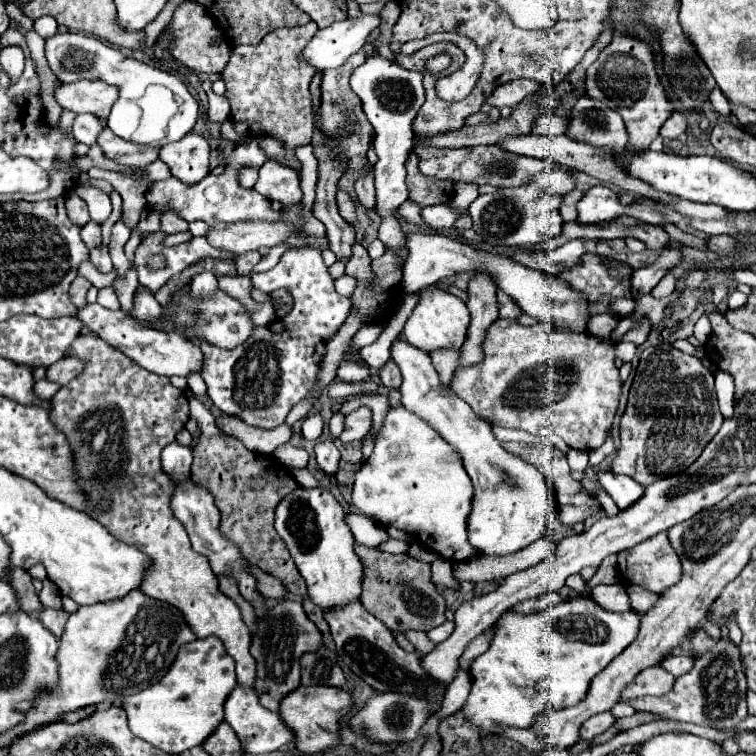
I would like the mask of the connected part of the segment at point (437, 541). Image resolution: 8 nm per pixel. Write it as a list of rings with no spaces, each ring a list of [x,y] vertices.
[[[404,406],[390,408],[382,426],[382,432],[376,440],[372,456],[362,464],[354,480],[352,504],[366,516],[372,516],[382,526],[394,526],[410,534],[412,540],[422,542],[432,552],[440,554],[448,562],[462,562],[474,556],[474,548],[466,538],[466,518],[470,512],[472,482],[464,472],[460,456],[448,446],[426,422],[416,414],[410,414]]]

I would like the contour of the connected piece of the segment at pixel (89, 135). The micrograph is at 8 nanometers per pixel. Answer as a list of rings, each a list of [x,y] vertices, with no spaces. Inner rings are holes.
[[[78,114],[76,120],[74,120],[74,138],[82,144],[88,144],[88,146],[96,146],[98,142],[98,136],[100,136],[100,130],[104,128],[102,120],[96,118],[94,114]]]

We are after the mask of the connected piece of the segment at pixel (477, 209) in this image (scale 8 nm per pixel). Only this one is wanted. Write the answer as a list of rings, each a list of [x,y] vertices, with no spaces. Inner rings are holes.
[[[558,164],[552,170],[538,174],[528,186],[504,188],[496,194],[478,196],[470,206],[468,214],[472,216],[472,230],[486,244],[504,244],[504,246],[532,246],[546,242],[554,236],[560,236],[564,220],[560,218],[560,196],[574,188],[574,176],[568,170],[562,170]]]

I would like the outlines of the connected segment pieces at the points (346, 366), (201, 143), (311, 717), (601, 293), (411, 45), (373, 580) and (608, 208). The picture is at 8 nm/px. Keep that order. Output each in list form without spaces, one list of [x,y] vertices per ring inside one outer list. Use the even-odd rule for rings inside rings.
[[[350,344],[348,350],[344,352],[340,364],[338,364],[336,380],[354,384],[354,382],[366,382],[368,378],[370,378],[370,368],[368,368],[368,364],[360,358],[360,348],[354,350],[354,346]],[[350,358],[354,358],[354,360],[350,360]]]
[[[188,132],[182,140],[160,148],[160,160],[170,166],[172,176],[186,184],[196,184],[208,174],[208,158],[210,144],[196,132]]]
[[[298,686],[280,704],[280,716],[284,724],[294,734],[294,744],[300,752],[312,754],[322,752],[326,748],[332,748],[338,744],[338,728],[340,718],[346,716],[346,712],[352,706],[352,698],[346,690],[334,688],[334,686]]]
[[[584,254],[582,264],[574,270],[560,274],[572,288],[586,294],[592,302],[592,314],[606,312],[608,302],[618,296],[632,296],[630,294],[630,278],[622,278],[620,282],[614,280],[606,266],[596,258],[596,254]]]
[[[436,32],[436,34],[430,34],[426,38],[418,38],[418,40],[408,40],[404,46],[402,46],[402,52],[404,54],[414,54],[418,52],[420,48],[428,46],[428,44],[434,44],[434,42],[451,42],[456,44],[466,54],[466,64],[450,74],[448,78],[440,78],[438,80],[438,96],[442,100],[448,100],[448,102],[456,102],[456,100],[464,100],[472,88],[476,86],[478,78],[480,78],[480,72],[482,72],[482,66],[484,66],[484,60],[486,60],[486,54],[484,50],[480,48],[478,50],[478,44],[470,38],[462,36],[462,34],[452,34],[452,32]]]
[[[358,546],[356,554],[360,556],[364,564],[364,576],[362,576],[362,606],[380,622],[384,622],[394,634],[402,632],[402,620],[404,626],[410,630],[422,630],[428,632],[440,624],[446,622],[446,604],[440,592],[436,592],[436,586],[430,578],[430,564],[420,562],[408,554],[386,554],[376,548]],[[402,604],[408,604],[402,614]]]
[[[592,186],[576,204],[578,208],[578,224],[594,224],[600,220],[612,220],[618,216],[634,216],[642,222],[652,222],[658,224],[658,212],[650,210],[646,214],[644,206],[620,206],[618,204],[618,194],[612,192],[608,186]]]

